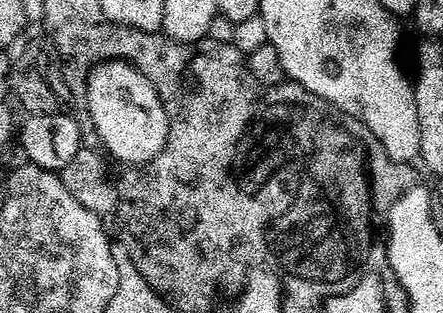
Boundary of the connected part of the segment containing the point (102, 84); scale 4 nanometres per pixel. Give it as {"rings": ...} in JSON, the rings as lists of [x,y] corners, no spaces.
{"rings":[[[111,59],[92,70],[87,79],[86,102],[90,125],[104,146],[129,166],[143,166],[156,158],[167,143],[168,116],[153,84],[135,66]]]}

